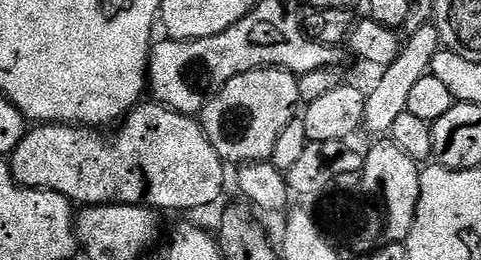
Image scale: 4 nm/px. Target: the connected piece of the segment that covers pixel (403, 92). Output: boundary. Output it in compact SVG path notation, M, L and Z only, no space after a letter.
M430 22L421 27L413 36L408 37L403 51L391 66L380 73L375 88L366 95L364 110L364 127L378 136L388 135L399 115L408 111L408 100L413 87L419 80L430 75L429 67L437 52L442 51L443 45L437 25Z

